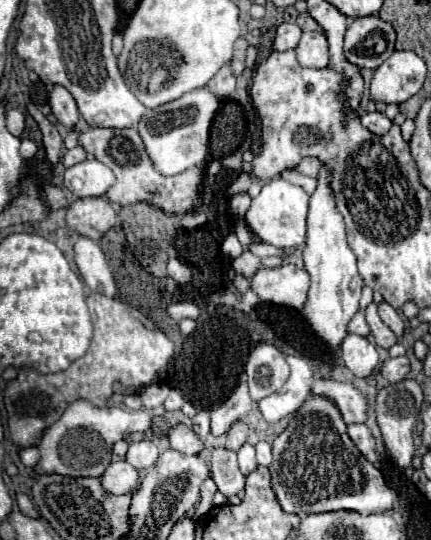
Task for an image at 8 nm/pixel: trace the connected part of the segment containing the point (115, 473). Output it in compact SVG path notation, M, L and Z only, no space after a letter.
M117 460L111 462L105 474L101 476L103 488L111 494L129 494L139 484L139 470L135 470L129 462Z

